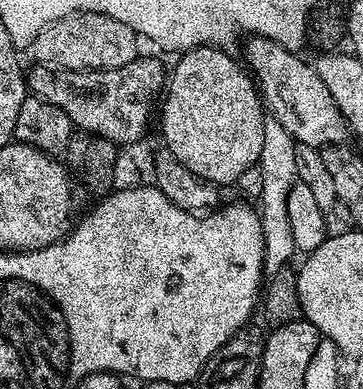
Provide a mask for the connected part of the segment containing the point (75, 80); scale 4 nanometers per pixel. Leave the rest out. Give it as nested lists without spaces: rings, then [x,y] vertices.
[[[137,57],[120,67],[94,71],[64,71],[35,65],[25,75],[27,90],[61,109],[80,131],[92,131],[117,145],[131,145],[143,135],[151,119],[151,102],[164,90],[165,67],[159,59]]]

